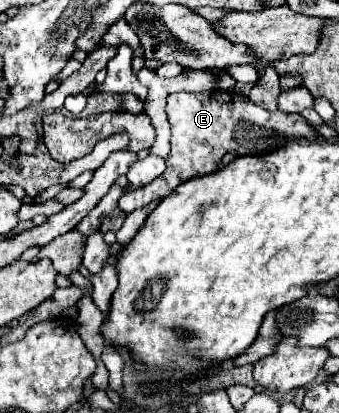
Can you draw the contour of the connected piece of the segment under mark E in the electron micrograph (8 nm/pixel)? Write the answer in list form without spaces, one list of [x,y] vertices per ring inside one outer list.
[[[214,89],[214,91],[200,91],[200,93],[186,93],[186,91],[170,93],[166,99],[166,113],[172,125],[172,139],[170,139],[172,149],[170,155],[166,157],[168,167],[162,173],[162,177],[158,177],[150,185],[142,189],[134,189],[132,193],[124,193],[120,197],[118,207],[124,213],[132,213],[134,209],[148,205],[148,201],[156,197],[170,195],[180,183],[192,177],[202,177],[212,173],[214,165],[218,165],[220,159],[230,151],[236,151],[242,157],[264,155],[292,141],[322,139],[322,135],[302,115],[266,111],[234,91]]]

